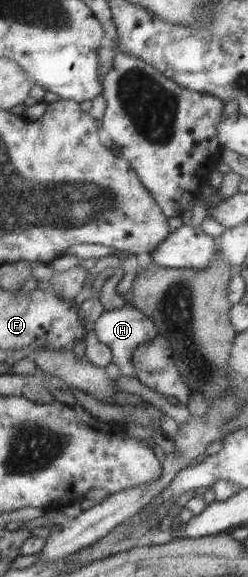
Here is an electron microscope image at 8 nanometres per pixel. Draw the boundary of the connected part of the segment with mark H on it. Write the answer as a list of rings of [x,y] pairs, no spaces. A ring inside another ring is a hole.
[[[128,304],[111,310],[103,309],[93,322],[93,327],[97,339],[109,347],[112,354],[112,363],[119,368],[121,375],[132,375],[133,377],[135,377],[136,372],[134,363],[132,363],[132,354],[139,345],[151,341],[155,335],[158,335],[153,321]]]

